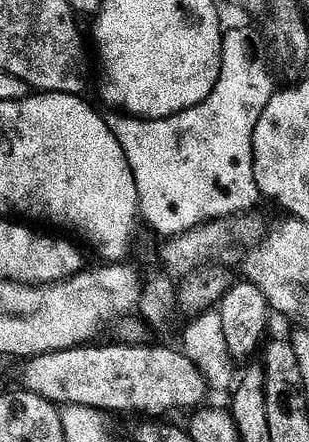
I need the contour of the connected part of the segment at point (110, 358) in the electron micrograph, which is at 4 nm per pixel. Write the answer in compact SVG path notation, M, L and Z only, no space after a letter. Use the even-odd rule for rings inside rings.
M95 342L78 348L66 348L60 352L46 352L40 356L32 356L23 368L22 387L29 392L41 394L56 406L80 404L97 408L104 414L111 412L144 412L144 417L159 418L162 412L170 408L195 408L206 396L209 389L201 372L189 362L189 358L178 347L149 348L148 343L99 344Z

